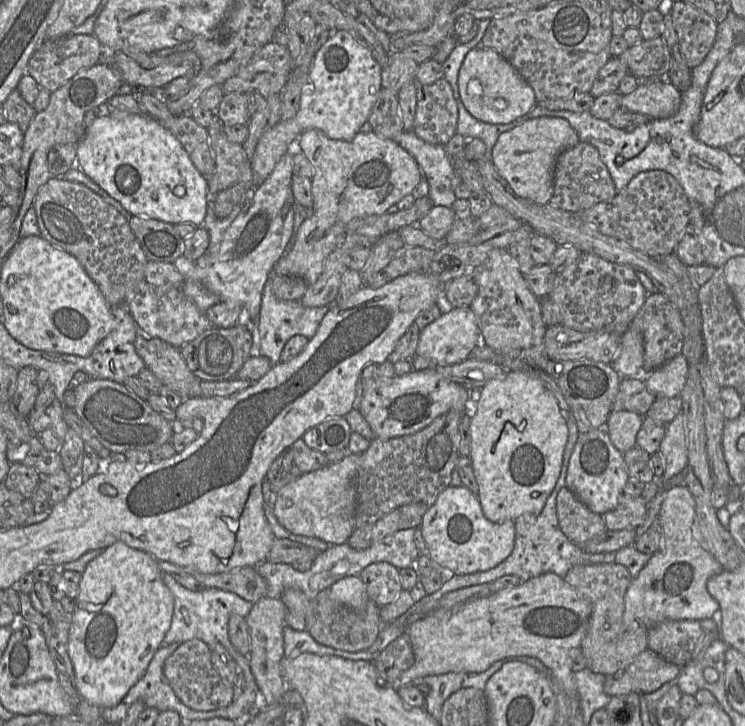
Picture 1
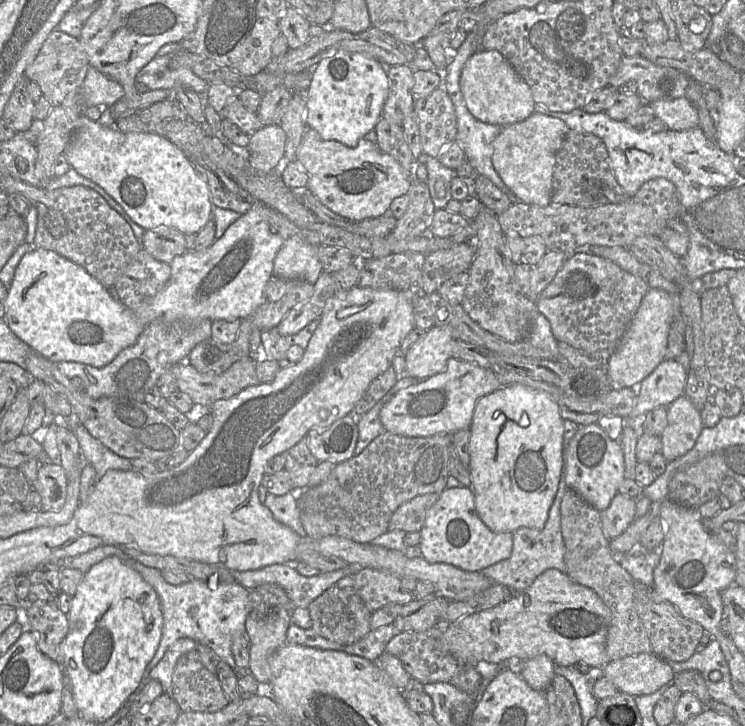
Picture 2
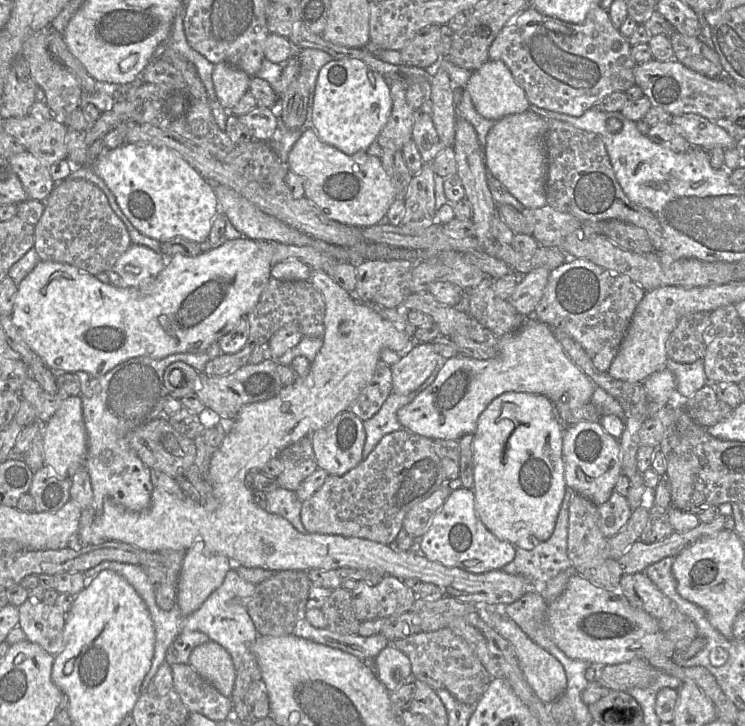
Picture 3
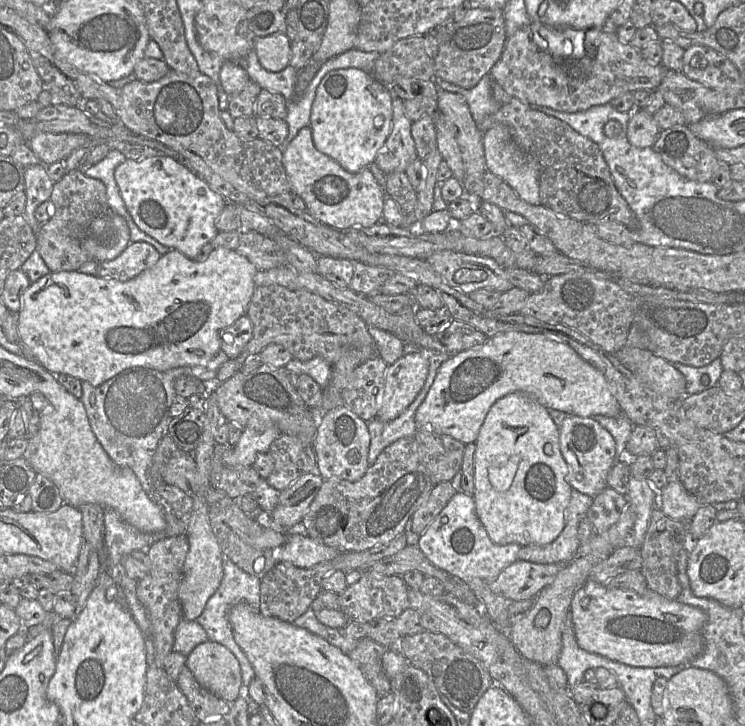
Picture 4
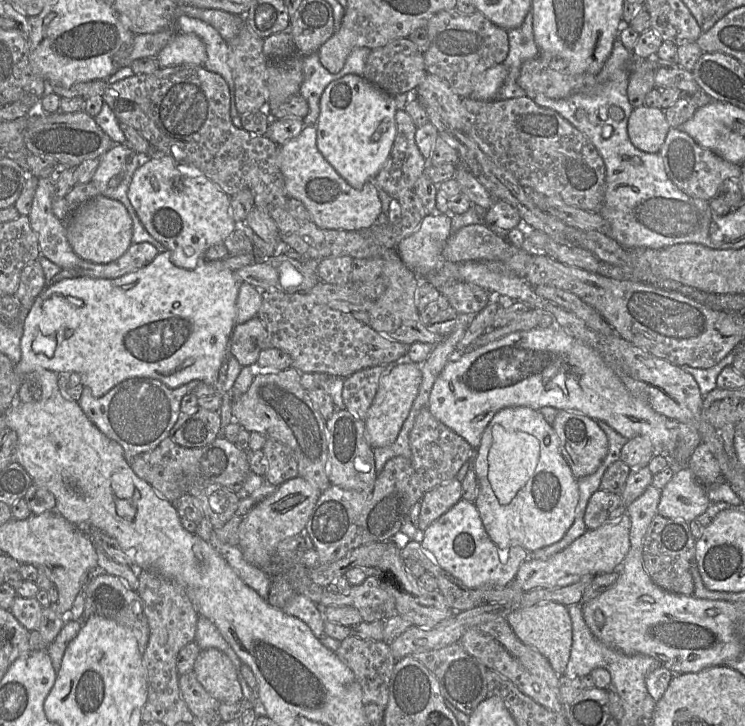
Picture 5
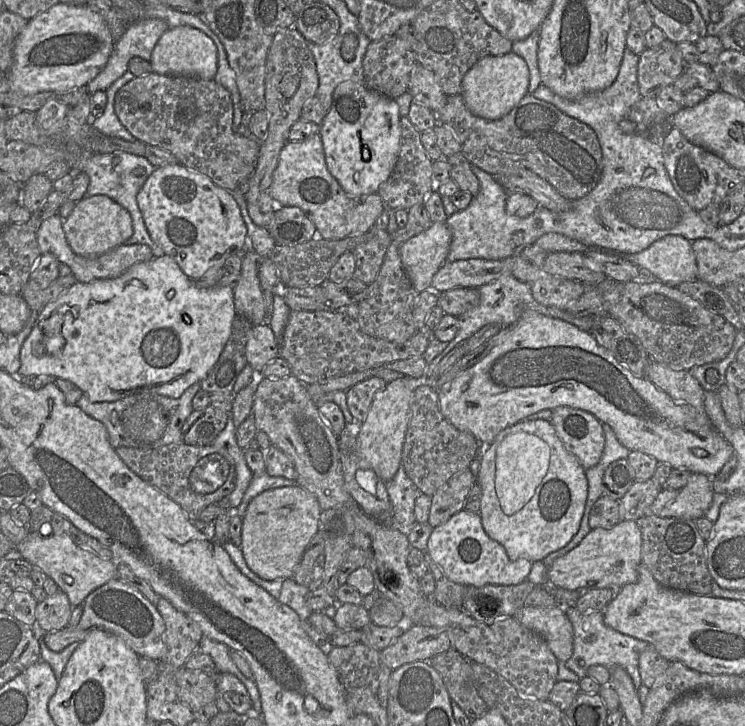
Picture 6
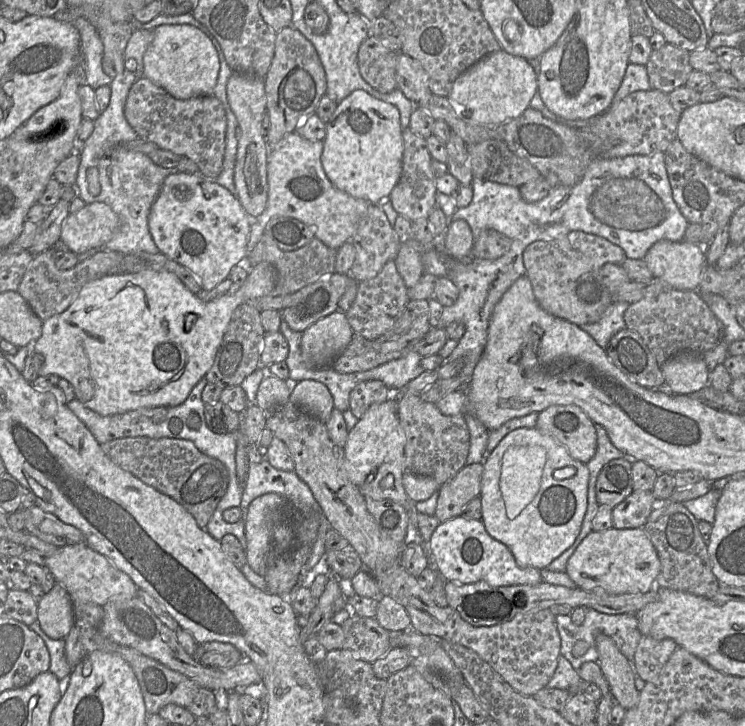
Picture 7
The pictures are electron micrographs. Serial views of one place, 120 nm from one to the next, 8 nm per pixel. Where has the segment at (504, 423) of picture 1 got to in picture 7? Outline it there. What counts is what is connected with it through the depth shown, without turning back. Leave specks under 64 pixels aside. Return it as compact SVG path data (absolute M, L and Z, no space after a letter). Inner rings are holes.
M536 428L515 429L484 458L480 489L481 521L491 537L509 548L519 567L546 569L575 542L580 533L588 504L588 483L587 464L573 459L564 445ZM567 467L574 468L575 474L570 478L556 479L555 471Z

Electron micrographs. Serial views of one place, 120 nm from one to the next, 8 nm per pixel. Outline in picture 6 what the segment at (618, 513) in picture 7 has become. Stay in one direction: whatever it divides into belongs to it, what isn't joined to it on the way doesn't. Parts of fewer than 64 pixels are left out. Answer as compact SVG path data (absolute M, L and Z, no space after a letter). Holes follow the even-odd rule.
M652 479L635 481L619 500L620 520L638 521L647 515L660 489Z

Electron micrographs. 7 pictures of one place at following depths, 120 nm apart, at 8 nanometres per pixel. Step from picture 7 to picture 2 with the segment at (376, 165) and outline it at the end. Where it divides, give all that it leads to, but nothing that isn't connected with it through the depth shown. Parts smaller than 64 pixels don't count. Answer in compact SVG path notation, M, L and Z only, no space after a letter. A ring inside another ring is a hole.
M339 51L322 59L314 68L314 73L306 94L306 120L308 128L316 130L324 140L338 141L350 148L375 129L382 116L383 106L389 93L387 72L376 59L355 52Z

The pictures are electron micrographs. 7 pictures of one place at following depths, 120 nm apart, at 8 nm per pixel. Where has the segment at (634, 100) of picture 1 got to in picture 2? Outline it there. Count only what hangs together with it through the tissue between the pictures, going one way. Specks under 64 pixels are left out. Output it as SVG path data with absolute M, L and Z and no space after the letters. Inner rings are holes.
M686 97L657 100L649 104L655 117L670 130L684 131L699 126L698 112Z

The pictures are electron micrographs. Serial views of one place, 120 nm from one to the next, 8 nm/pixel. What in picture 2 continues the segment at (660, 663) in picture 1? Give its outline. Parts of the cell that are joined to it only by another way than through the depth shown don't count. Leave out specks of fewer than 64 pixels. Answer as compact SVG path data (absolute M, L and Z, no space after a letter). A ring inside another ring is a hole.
M640 653L610 661L603 667L604 676L624 693L649 695L673 682L675 672L667 660L654 653Z

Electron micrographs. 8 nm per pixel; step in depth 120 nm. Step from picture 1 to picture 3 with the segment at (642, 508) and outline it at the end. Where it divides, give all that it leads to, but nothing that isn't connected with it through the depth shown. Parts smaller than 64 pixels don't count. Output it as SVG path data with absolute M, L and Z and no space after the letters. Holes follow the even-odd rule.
M615 490L608 501L597 507L600 530L607 539L616 535L626 525L633 511L627 498Z

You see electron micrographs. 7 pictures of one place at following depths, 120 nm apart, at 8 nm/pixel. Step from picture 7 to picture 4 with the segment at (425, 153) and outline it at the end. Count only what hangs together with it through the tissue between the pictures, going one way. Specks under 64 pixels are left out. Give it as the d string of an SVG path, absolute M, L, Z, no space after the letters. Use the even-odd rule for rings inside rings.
M396 96L392 100L393 117L391 132L379 149L375 162L387 175L405 171L408 165L418 158L412 136L412 121L404 111L404 101Z

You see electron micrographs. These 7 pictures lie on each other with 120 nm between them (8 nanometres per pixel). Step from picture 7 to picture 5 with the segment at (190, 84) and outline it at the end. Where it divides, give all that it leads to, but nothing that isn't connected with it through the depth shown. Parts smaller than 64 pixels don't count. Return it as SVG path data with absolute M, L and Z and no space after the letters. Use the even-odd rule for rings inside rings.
M176 32L159 52L157 60L160 68L183 64L204 66L207 60L206 47L197 35Z

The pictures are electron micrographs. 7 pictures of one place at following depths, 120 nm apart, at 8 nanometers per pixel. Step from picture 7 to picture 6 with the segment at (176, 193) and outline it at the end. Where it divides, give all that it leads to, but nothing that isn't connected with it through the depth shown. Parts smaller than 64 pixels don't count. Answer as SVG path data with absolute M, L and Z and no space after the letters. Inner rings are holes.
M181 163L157 167L146 179L143 187L137 194L137 203L142 213L145 226L153 241L163 249L166 255L174 259L183 273L186 274L190 279L200 279L211 268L222 268L226 259L230 255L245 253L244 242L247 235L247 227L241 216L241 211L235 198L230 192L217 186L207 175L203 173L192 171L183 166Z

